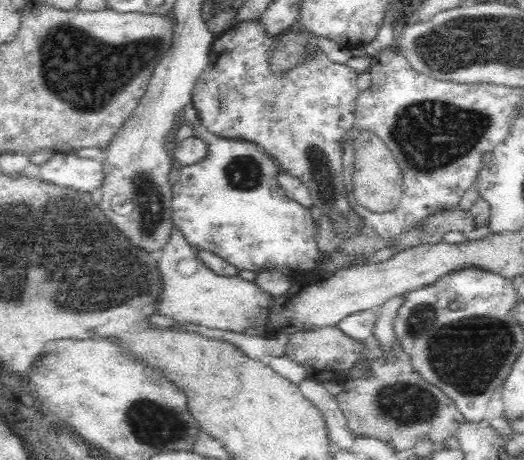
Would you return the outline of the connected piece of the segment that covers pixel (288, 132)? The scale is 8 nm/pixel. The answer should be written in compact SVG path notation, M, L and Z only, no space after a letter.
M240 23L232 31L224 33L214 41L210 53L210 65L196 81L192 105L198 111L200 123L214 135L248 141L260 147L264 153L272 155L282 173L292 175L298 183L310 189L314 205L322 211L322 217L328 221L328 233L338 241L362 239L366 235L366 219L360 215L348 199L348 189L344 181L344 163L342 163L342 133L356 123L354 101L360 95L358 91L358 73L346 65L330 61L324 53L320 57L300 65L300 69L288 75L270 75L266 67L266 57L270 53L270 37L258 23Z

